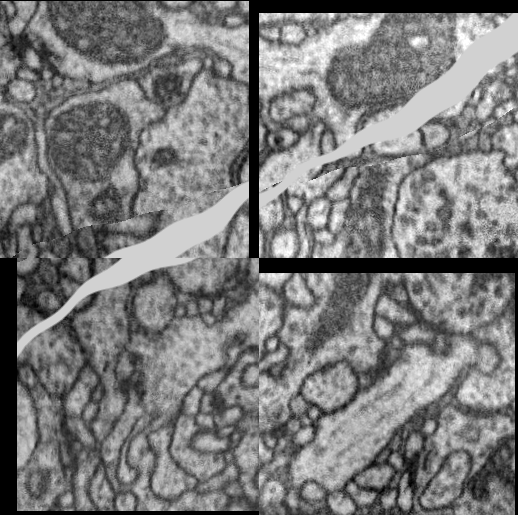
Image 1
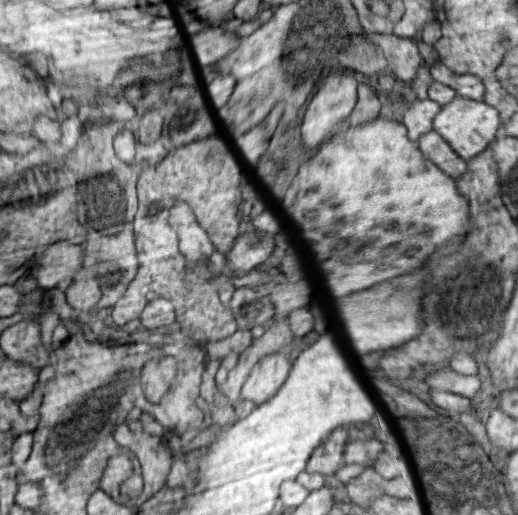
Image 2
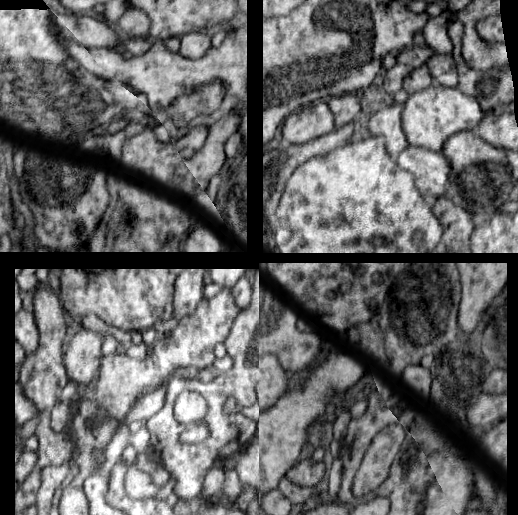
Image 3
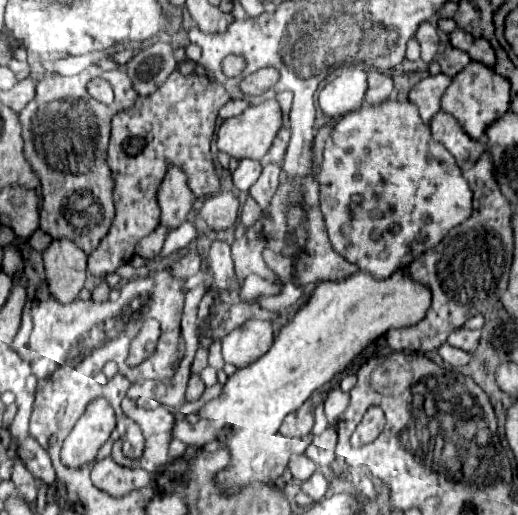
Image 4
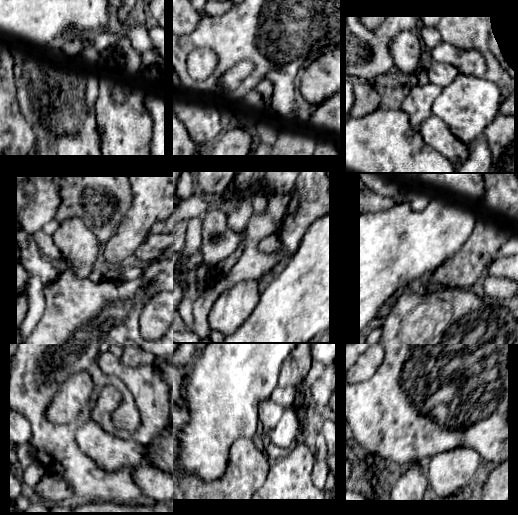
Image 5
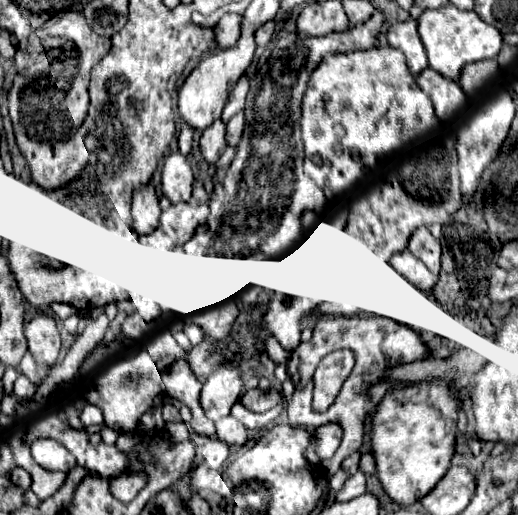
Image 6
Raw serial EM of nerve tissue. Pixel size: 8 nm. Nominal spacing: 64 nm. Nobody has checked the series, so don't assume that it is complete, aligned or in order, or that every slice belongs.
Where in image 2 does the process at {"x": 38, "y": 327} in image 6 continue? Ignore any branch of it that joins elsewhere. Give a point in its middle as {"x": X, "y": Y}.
{"x": 85, "y": 292}

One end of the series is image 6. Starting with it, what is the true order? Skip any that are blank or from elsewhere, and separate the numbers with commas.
6, 3, 1, 4, 5, 2

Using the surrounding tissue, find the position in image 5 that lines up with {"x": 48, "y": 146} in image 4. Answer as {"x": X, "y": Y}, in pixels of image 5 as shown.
{"x": 36, "y": 92}

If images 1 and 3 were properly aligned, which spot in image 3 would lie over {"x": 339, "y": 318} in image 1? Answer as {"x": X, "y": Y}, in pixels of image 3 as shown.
{"x": 262, "y": 318}

